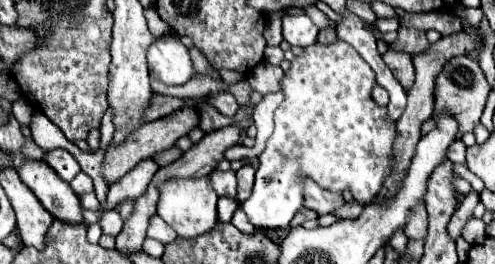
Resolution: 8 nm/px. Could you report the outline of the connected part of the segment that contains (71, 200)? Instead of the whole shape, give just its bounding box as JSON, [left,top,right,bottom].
[18,160,86,224]

